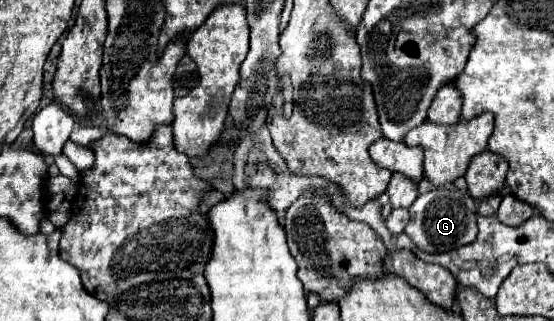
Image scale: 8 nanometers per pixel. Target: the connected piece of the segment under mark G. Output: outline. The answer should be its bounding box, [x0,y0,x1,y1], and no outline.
[405,188,477,252]

